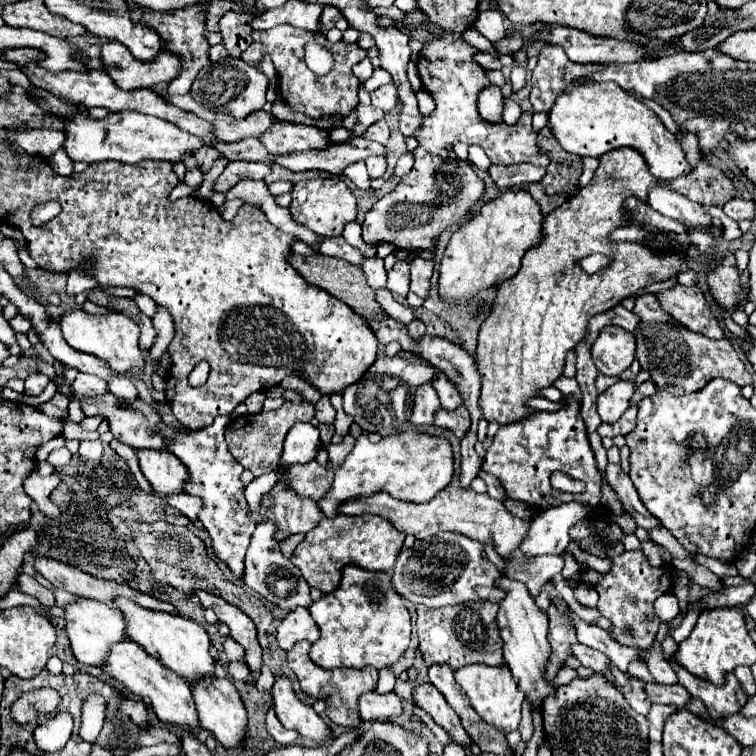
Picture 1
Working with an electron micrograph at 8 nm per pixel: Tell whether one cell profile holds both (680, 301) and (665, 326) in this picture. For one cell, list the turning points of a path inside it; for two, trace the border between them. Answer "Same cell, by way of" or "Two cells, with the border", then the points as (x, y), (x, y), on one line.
Two cells, with the border (656, 295), (664, 312), (669, 314), (684, 328), (698, 334), (703, 334), (711, 339), (721, 340), (726, 336)

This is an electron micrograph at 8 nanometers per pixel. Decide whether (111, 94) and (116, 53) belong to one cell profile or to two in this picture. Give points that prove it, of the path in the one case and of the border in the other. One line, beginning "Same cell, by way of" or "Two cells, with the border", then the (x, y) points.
Two cells, with the border (104, 71), (110, 75), (110, 78), (120, 88), (126, 90), (151, 88), (155, 91), (160, 91)

